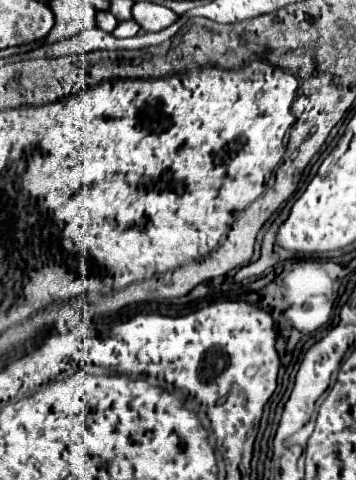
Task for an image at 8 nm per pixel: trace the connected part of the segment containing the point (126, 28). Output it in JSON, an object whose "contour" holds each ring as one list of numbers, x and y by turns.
{"contour":[[122,21,122,23,118,23,118,27,112,31,112,35,116,35,116,37,132,37,132,35,136,35,138,31,140,31,140,27,138,27,136,21]]}

